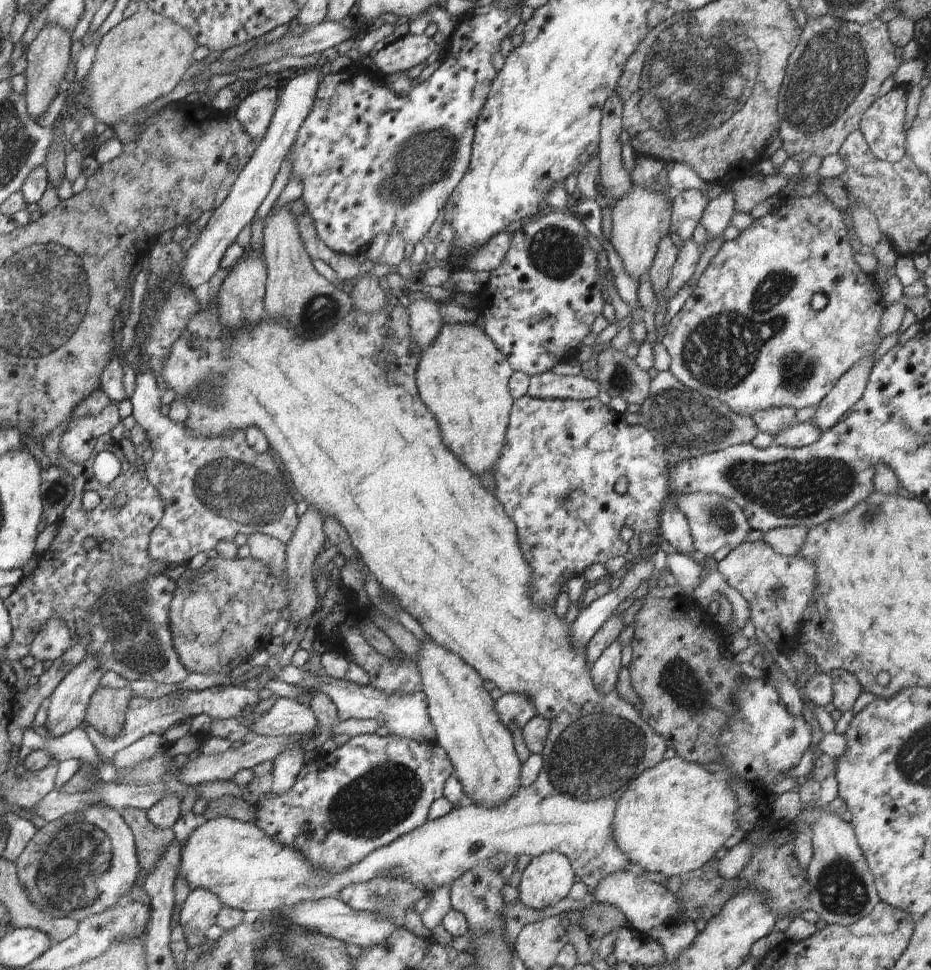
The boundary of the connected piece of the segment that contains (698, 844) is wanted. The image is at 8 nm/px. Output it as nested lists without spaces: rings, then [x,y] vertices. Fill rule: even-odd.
[[[676,756],[642,772],[629,788],[626,796],[622,794],[616,804],[612,838],[616,846],[628,856],[635,870],[659,872],[667,878],[698,870],[715,858],[718,850],[739,829],[735,817],[739,807],[736,794],[728,788],[727,781],[716,781],[713,771],[709,772],[705,765],[690,763]]]

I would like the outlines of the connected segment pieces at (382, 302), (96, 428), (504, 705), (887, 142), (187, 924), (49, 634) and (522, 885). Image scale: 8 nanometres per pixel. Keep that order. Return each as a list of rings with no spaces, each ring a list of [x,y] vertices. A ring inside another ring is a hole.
[[[364,275],[360,277],[349,294],[353,302],[353,308],[372,313],[381,310],[388,305],[386,294],[380,288],[378,278]]]
[[[114,401],[108,404],[98,416],[90,414],[82,418],[70,419],[61,436],[59,450],[76,465],[82,465],[96,447],[98,438],[110,434],[119,425],[119,408]]]
[[[504,693],[495,702],[495,711],[509,730],[513,729],[514,726],[520,726],[522,728],[537,712],[532,699],[529,699],[528,695],[522,693]]]
[[[895,86],[886,95],[877,98],[864,113],[859,130],[871,153],[876,158],[895,163],[907,154],[907,130],[904,128],[904,120],[906,120],[906,97],[908,92],[908,87]]]
[[[205,889],[191,891],[181,907],[179,925],[185,936],[193,931],[206,932],[216,923],[218,914],[224,908],[222,902]]]
[[[52,617],[39,629],[31,645],[25,649],[36,662],[54,662],[60,658],[72,645],[72,633],[63,619]]]
[[[548,852],[531,858],[528,867],[521,872],[518,891],[523,906],[542,910],[567,898],[576,874],[570,860],[564,854]]]

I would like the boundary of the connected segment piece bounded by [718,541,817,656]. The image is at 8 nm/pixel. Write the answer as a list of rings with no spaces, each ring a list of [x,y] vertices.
[[[745,541],[718,563],[718,572],[748,602],[752,623],[768,636],[769,649],[789,656],[798,643],[803,616],[814,591],[815,565],[798,556],[778,555],[763,541]]]

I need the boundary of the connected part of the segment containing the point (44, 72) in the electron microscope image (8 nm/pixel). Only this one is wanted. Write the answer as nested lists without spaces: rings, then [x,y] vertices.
[[[46,23],[32,43],[27,46],[29,49],[24,57],[27,59],[24,67],[26,75],[25,101],[27,113],[34,121],[42,113],[46,112],[48,106],[56,97],[60,81],[64,79],[66,68],[68,68],[71,59],[72,33],[72,29],[65,29],[56,24]]]

